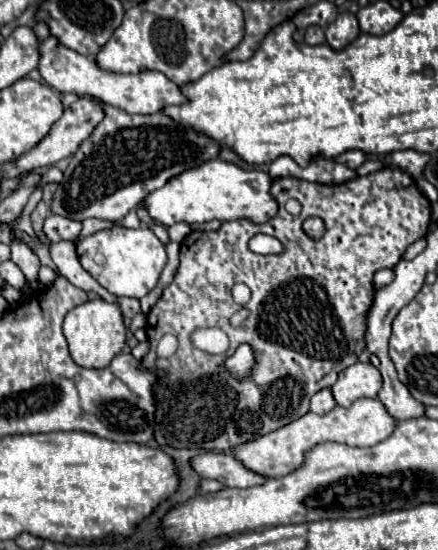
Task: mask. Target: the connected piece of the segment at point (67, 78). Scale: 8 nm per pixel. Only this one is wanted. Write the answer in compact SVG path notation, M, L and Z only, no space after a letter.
M49 37L41 43L41 59L39 59L39 71L41 77L55 87L61 93L75 93L75 95L91 95L97 97L109 105L115 105L127 113L141 113L151 115L159 113L167 105L179 105L187 101L183 93L179 91L179 85L169 81L159 71L141 71L137 75L121 75L103 71L97 67L97 63L81 53L75 53L73 49L67 49L59 43L57 37Z

